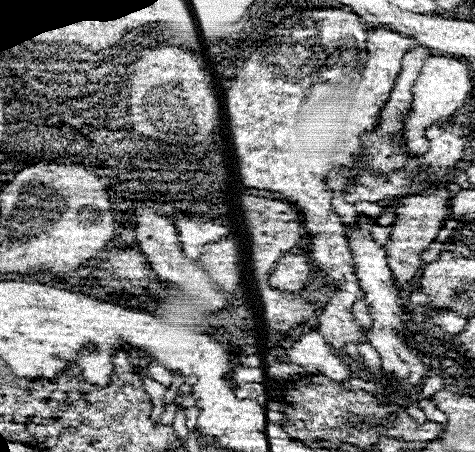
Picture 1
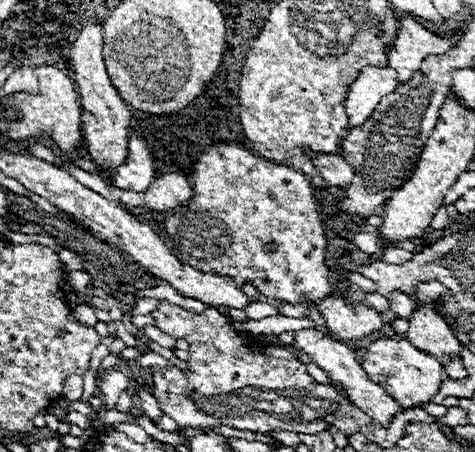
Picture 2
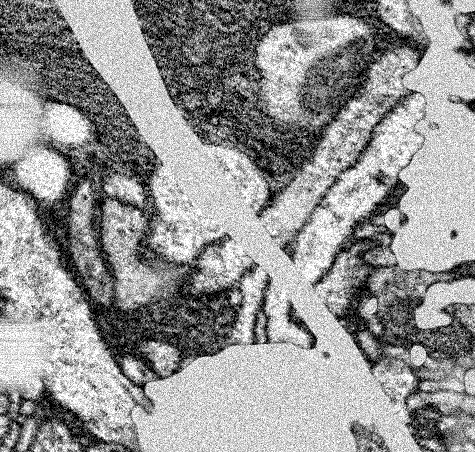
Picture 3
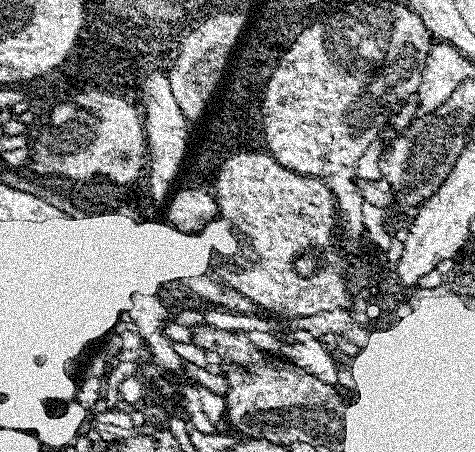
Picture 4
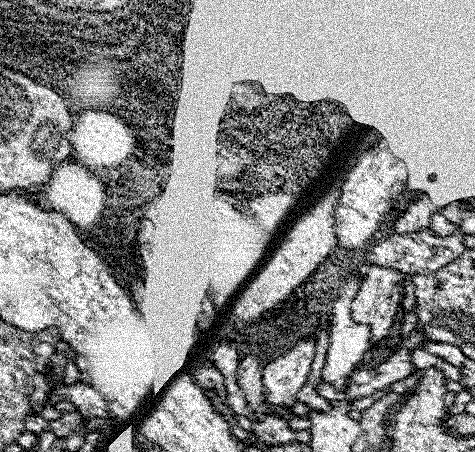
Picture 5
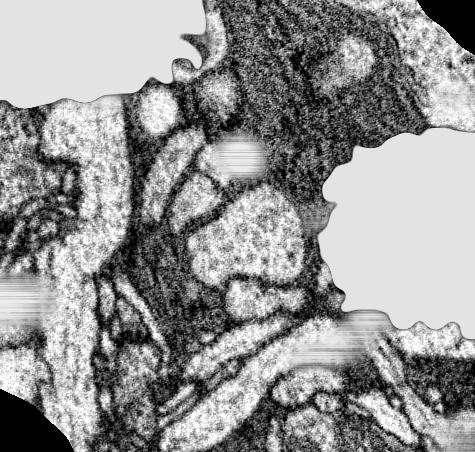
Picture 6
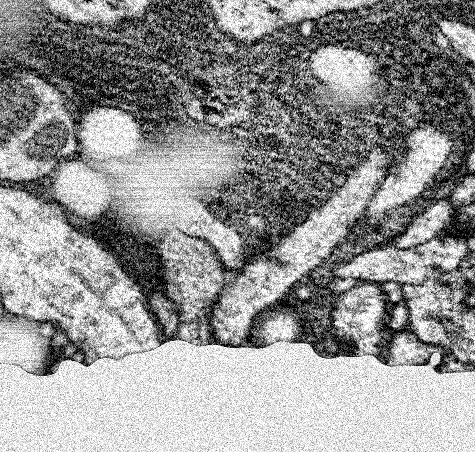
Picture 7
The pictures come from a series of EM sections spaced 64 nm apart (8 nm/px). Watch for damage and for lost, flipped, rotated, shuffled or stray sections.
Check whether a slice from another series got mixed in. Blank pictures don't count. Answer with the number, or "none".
none

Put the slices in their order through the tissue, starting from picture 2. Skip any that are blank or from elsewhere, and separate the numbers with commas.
2, 4, 1, 6, 3, 5, 7

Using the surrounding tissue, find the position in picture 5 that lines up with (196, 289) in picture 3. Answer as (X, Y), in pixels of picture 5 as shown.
(265, 286)

